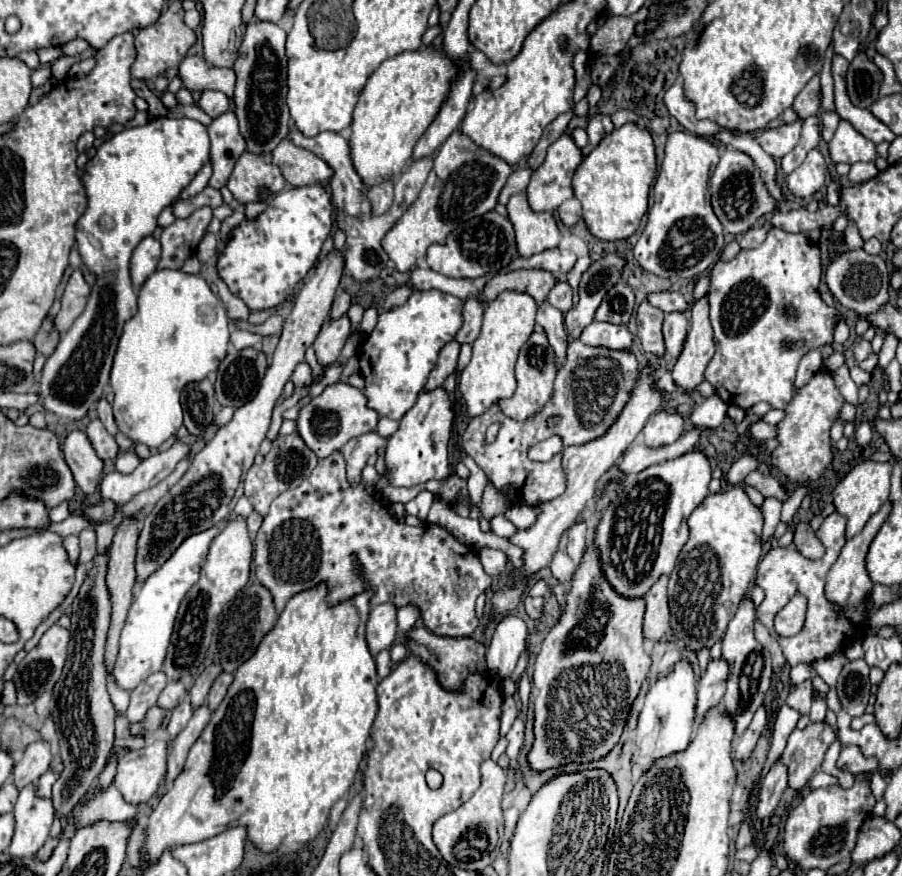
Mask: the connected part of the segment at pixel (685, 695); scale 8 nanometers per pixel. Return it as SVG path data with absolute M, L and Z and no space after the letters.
M680 659L674 665L672 673L658 677L646 693L646 703L638 717L636 753L634 753L634 759L638 761L642 771L650 769L654 759L686 749L694 731L694 719L696 719L694 713L696 713L696 675L692 671L690 661Z

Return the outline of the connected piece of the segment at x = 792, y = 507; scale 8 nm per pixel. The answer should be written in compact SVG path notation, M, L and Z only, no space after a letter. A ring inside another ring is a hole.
M801 485L796 488L790 498L783 502L781 521L786 521L786 523L792 523L794 515L801 505L801 502L808 495L810 487L808 485Z

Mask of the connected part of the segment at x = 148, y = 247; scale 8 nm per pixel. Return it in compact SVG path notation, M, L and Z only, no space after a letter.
M152 235L144 237L134 253L132 253L132 259L130 259L130 275L132 275L132 285L134 289L138 289L148 275L152 275L156 271L156 265L158 265L158 259L160 259L160 241L154 239Z

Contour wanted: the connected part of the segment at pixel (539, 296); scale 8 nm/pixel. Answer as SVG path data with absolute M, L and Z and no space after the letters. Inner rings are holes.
M520 269L520 271L494 275L480 293L480 297L492 301L494 297L498 297L498 293L506 289L514 289L514 291L530 293L538 303L542 303L548 297L548 291L556 283L558 279L552 273L546 273L546 269Z

